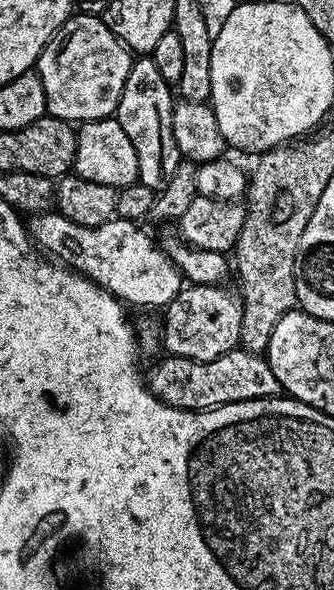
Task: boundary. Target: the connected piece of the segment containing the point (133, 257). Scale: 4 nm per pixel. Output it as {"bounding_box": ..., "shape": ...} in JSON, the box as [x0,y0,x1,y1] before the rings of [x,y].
{"bounding_box":[27,210,183,310],"shape":[[[50,210],[30,215],[27,220],[27,231],[32,236],[34,244],[41,249],[44,255],[52,258],[58,264],[65,265],[66,268],[73,269],[74,272],[81,273],[82,276],[98,284],[103,290],[107,290],[109,295],[117,297],[126,305],[138,304],[141,308],[161,310],[176,298],[183,287],[181,271],[169,261],[164,247],[157,245],[156,248],[152,238],[134,221],[114,218],[103,226],[92,228],[91,226],[79,226],[63,218],[60,212]]]}

